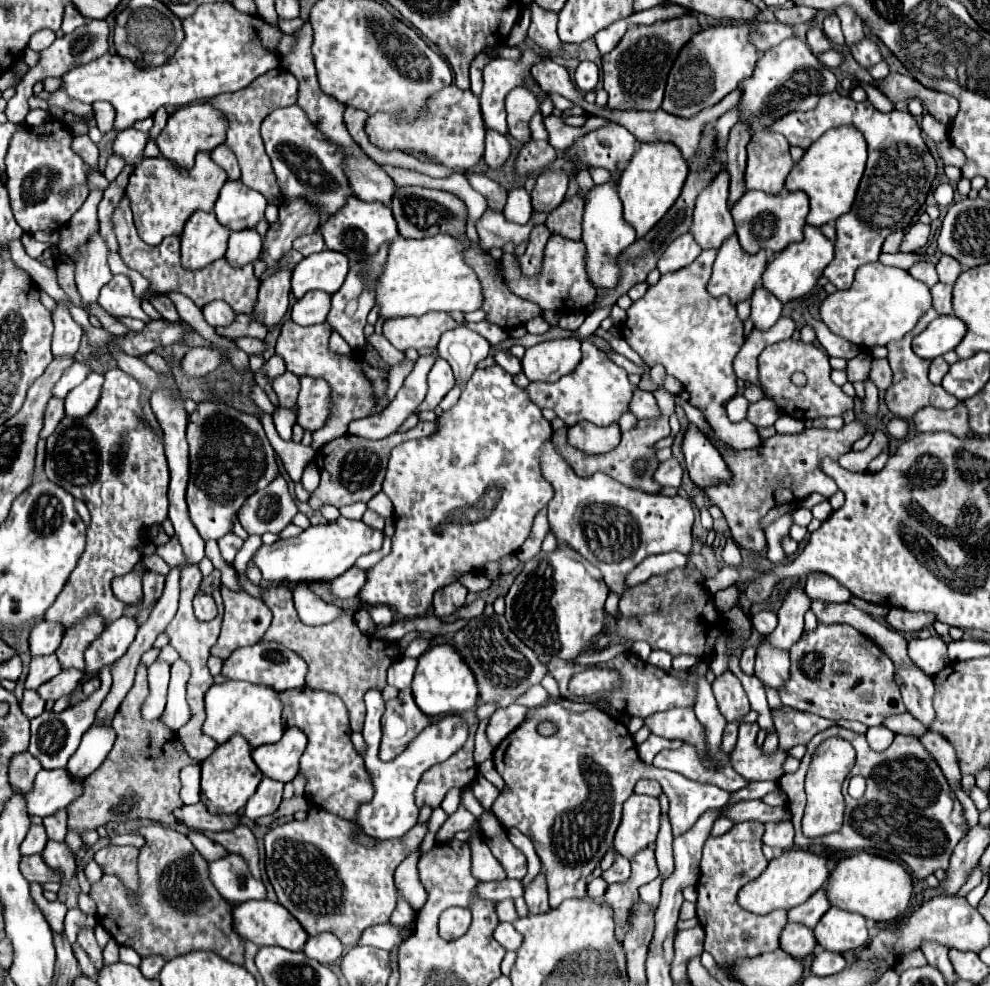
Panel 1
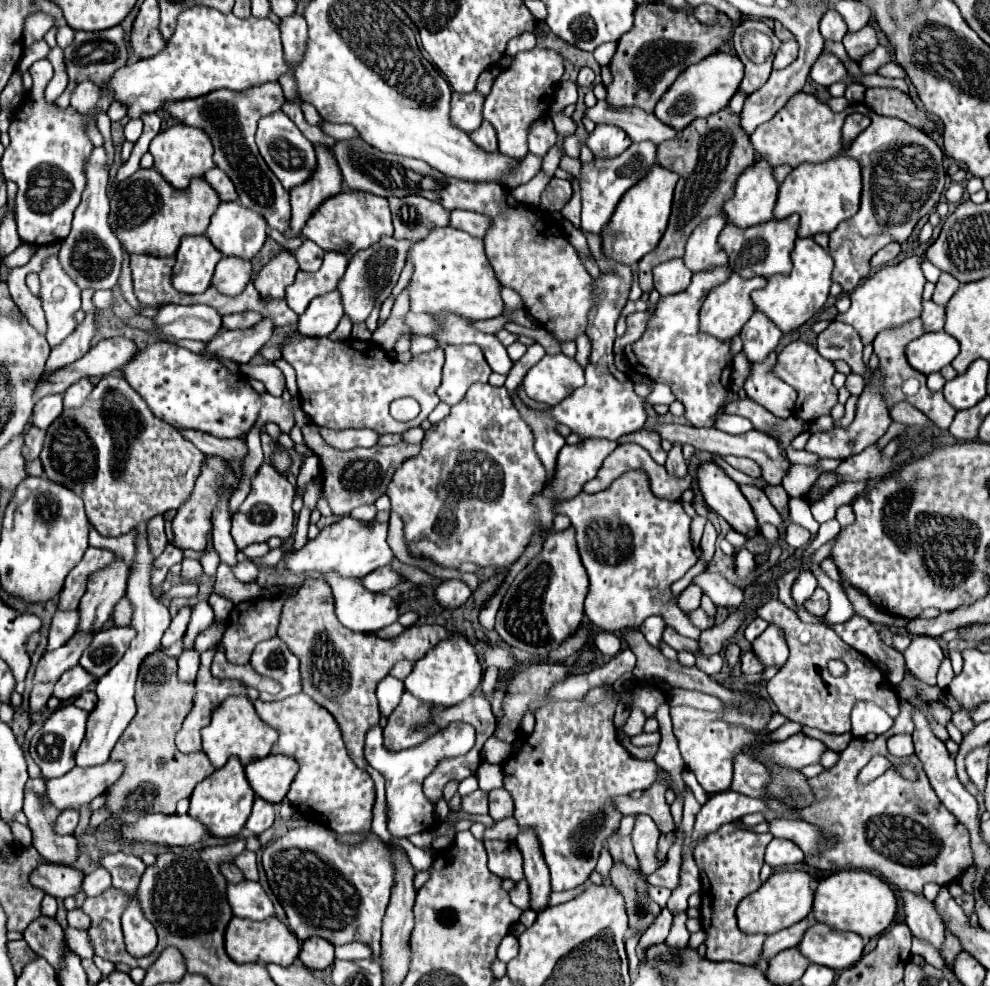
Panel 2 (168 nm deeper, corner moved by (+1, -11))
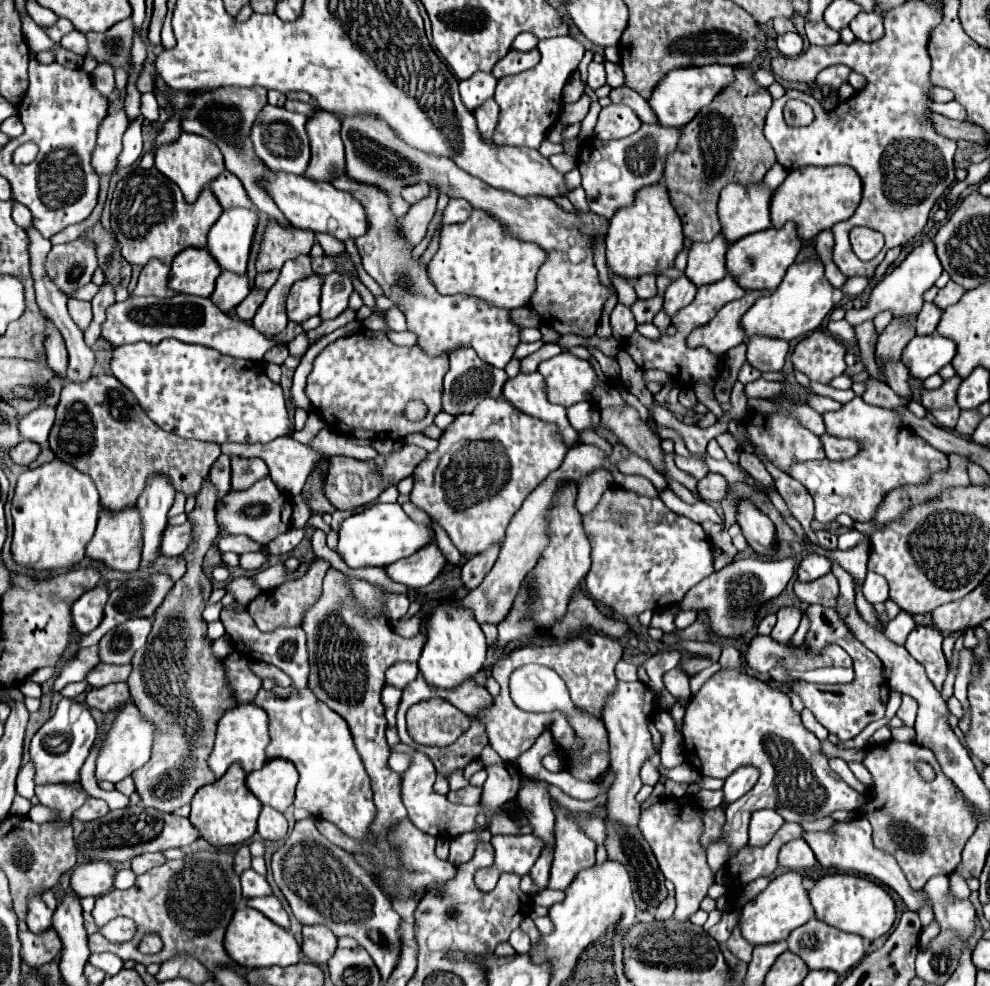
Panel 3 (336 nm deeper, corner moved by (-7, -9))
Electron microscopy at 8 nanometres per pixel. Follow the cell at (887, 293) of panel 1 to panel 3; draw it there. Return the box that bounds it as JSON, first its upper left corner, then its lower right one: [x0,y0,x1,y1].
[844,240,942,326]

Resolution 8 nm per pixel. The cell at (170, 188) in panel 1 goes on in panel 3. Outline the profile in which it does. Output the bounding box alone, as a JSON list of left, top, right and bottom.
[110,166,222,266]

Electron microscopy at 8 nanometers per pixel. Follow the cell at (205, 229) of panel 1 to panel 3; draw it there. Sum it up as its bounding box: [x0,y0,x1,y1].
[168,248,220,298]

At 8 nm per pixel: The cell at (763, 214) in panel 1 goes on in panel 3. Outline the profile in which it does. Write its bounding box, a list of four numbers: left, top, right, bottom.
[726,222,802,290]

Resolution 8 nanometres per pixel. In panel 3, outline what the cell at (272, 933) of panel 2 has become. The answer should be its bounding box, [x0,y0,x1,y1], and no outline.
[224,906,300,968]

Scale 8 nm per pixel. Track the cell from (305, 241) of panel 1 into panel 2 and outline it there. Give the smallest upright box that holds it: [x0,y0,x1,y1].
[292,240,324,272]

